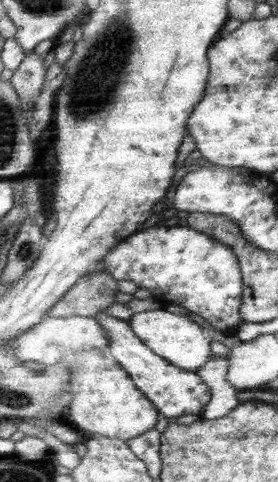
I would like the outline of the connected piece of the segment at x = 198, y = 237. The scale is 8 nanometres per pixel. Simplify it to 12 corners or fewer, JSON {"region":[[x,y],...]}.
{"region":[[152,223],[105,260],[230,334],[246,322],[239,255]]}

